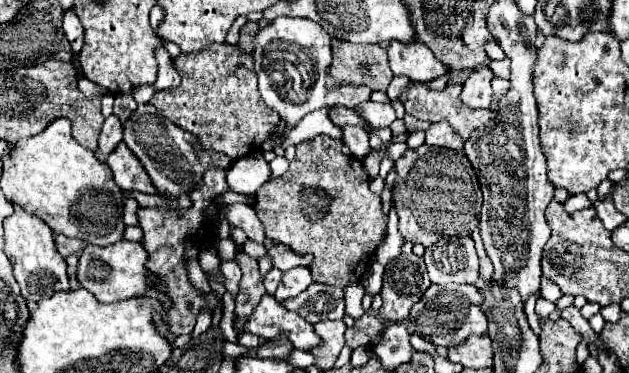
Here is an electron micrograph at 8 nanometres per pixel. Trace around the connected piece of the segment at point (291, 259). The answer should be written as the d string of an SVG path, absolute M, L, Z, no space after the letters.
M265 238L263 246L267 248L267 254L271 256L273 266L279 268L281 272L285 272L285 270L289 270L293 266L309 266L313 262L311 254L297 254L289 246L285 246L281 242L275 242L271 238Z

